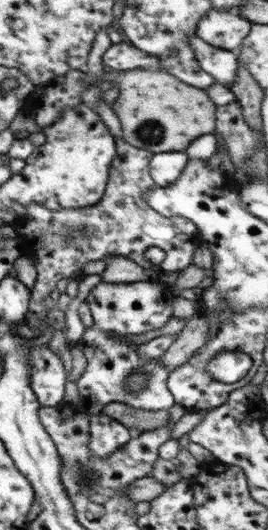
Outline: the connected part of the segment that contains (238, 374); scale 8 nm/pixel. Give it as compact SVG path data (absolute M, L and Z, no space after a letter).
M218 352L218 356L206 364L206 371L210 372L210 377L222 383L234 383L248 374L252 364L252 358L247 354Z

